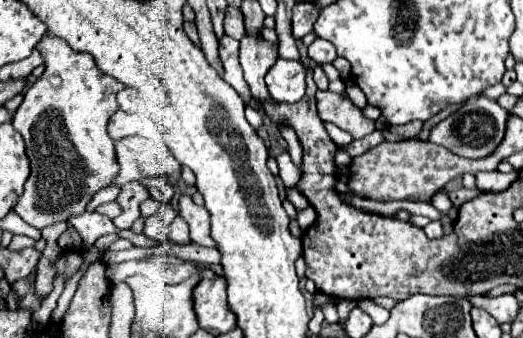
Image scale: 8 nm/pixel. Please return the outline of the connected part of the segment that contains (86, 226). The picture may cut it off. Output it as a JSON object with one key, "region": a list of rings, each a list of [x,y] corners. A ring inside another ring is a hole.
{"region":[[[86,211],[86,213],[78,215],[78,217],[72,217],[70,219],[70,225],[82,235],[84,245],[92,245],[100,235],[116,233],[114,223],[108,217],[96,213],[96,211],[92,211],[92,213]]]}

